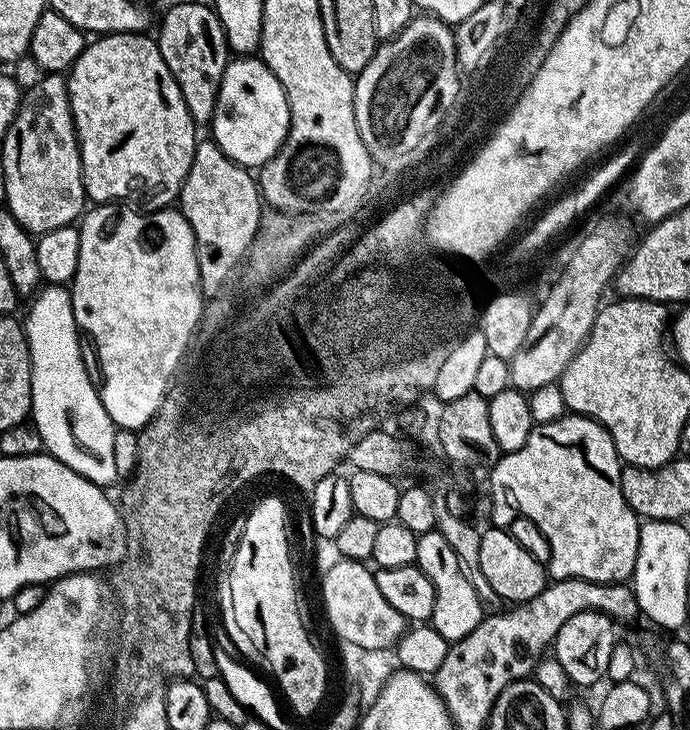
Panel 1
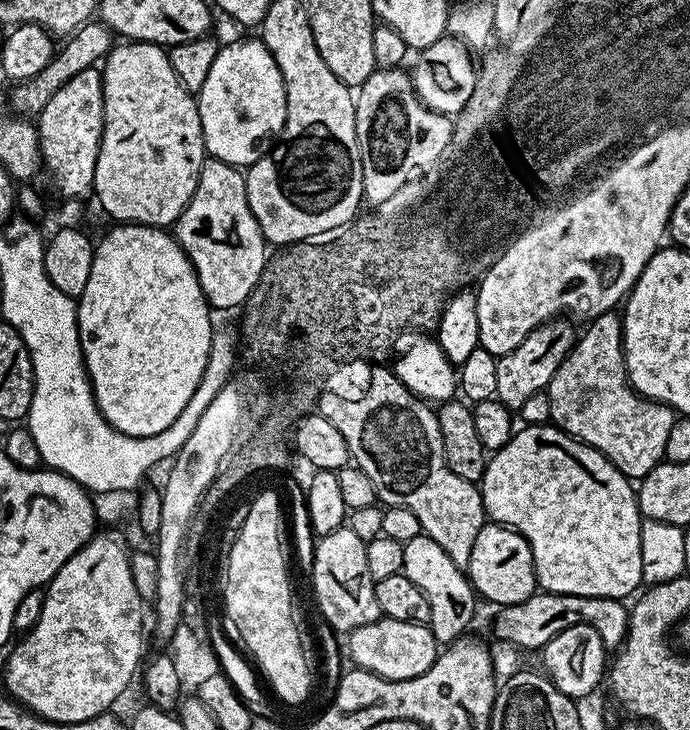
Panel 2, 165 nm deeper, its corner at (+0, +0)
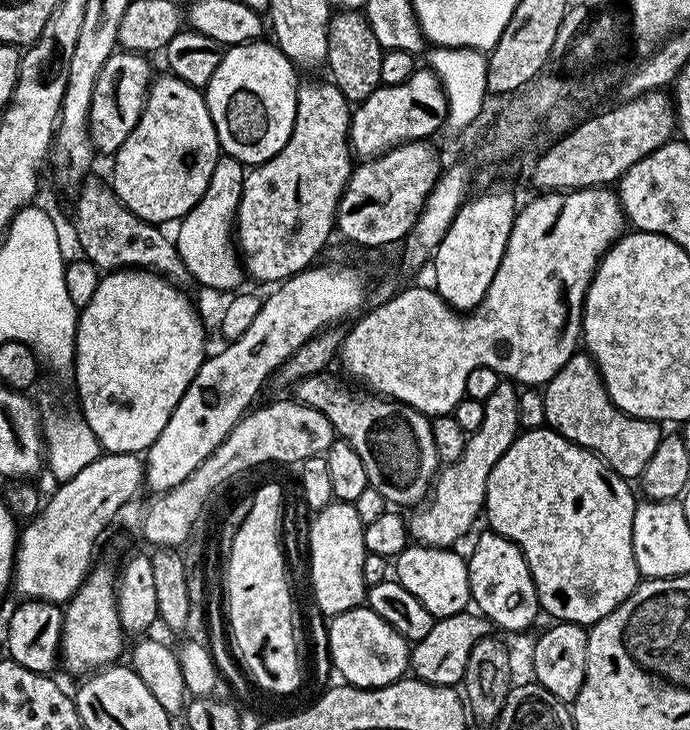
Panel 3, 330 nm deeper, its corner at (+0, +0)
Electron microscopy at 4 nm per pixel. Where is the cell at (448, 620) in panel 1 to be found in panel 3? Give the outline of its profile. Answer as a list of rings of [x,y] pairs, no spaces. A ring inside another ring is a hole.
[[[409,546],[395,557],[394,576],[400,581],[426,610],[430,610],[433,618],[453,616],[469,607],[468,594],[468,561],[456,550],[447,548],[430,548],[427,546]]]

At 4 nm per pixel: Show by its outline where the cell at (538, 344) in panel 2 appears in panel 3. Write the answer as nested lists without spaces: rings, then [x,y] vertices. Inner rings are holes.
[[[502,382],[483,400],[484,413],[482,426],[474,430],[466,442],[466,450],[462,450],[462,458],[458,462],[439,469],[438,475],[427,495],[411,509],[412,516],[407,517],[409,537],[417,545],[430,548],[447,548],[456,543],[472,528],[476,519],[481,519],[486,494],[486,482],[490,478],[490,470],[510,450],[522,429],[518,422],[518,398],[520,392],[512,382]]]

